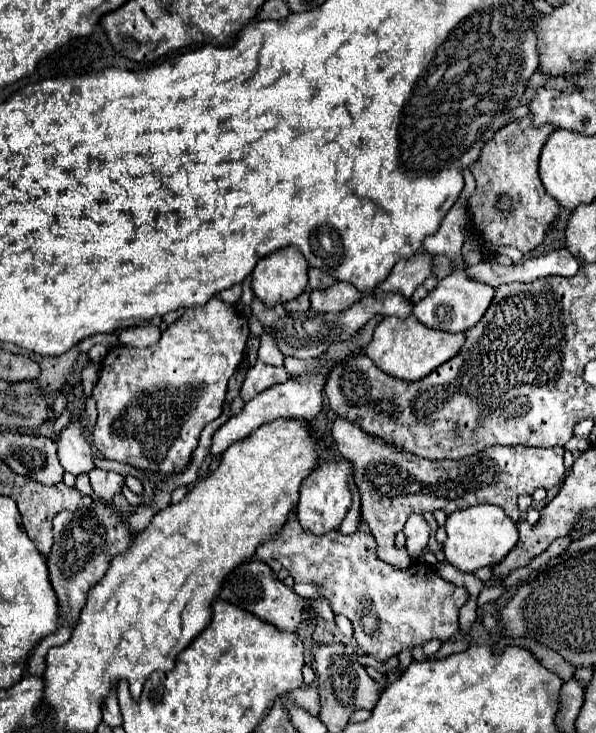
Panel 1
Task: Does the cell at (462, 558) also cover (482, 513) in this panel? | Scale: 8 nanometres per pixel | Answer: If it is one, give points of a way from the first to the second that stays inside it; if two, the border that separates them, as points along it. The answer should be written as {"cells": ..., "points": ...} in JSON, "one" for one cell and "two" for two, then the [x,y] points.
{"cells":"one","points":[[477,539]]}

